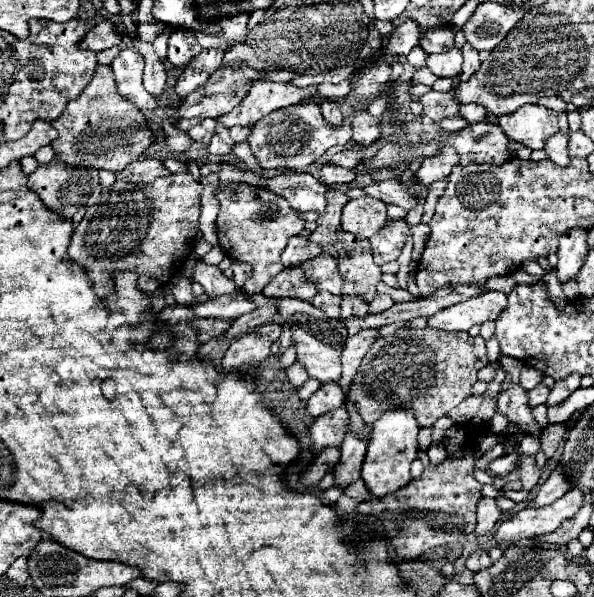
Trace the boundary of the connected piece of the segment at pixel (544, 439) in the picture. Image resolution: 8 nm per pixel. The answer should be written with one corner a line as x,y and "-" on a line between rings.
556,424
556,426
558,426
558,428
548,426
548,428
544,428
542,434
540,434
540,450
546,454
546,458
552,458
552,456
556,454
558,442
560,442
560,438
562,438
562,434
564,434
564,430
560,430
560,428
566,428
566,424

